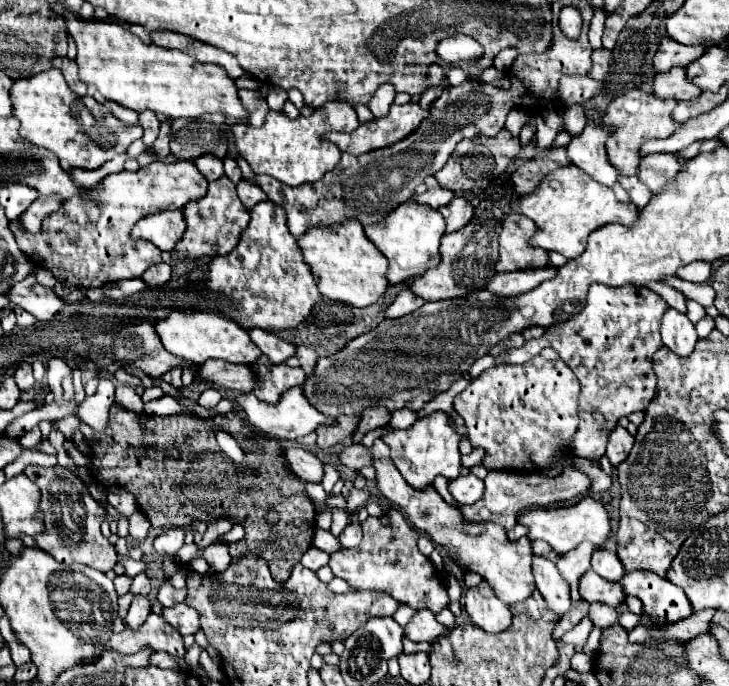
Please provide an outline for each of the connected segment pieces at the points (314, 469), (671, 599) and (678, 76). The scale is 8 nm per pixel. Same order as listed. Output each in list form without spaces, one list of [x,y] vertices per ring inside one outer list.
[[[283,446],[283,460],[287,468],[297,474],[301,480],[321,482],[323,478],[323,462],[317,460],[309,450],[301,446]]]
[[[627,572],[623,580],[623,592],[629,596],[637,596],[643,602],[647,614],[655,618],[665,618],[669,622],[677,622],[681,618],[691,616],[691,604],[685,592],[671,584],[667,578],[655,576],[653,572]]]
[[[673,68],[663,74],[655,74],[653,78],[653,94],[659,98],[675,98],[675,100],[693,100],[701,94],[701,90],[687,82],[685,68]]]

